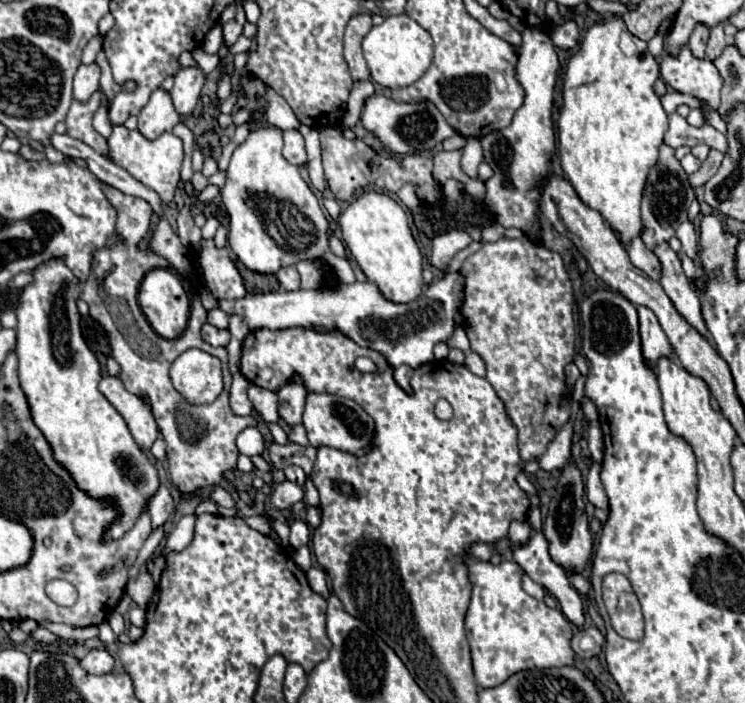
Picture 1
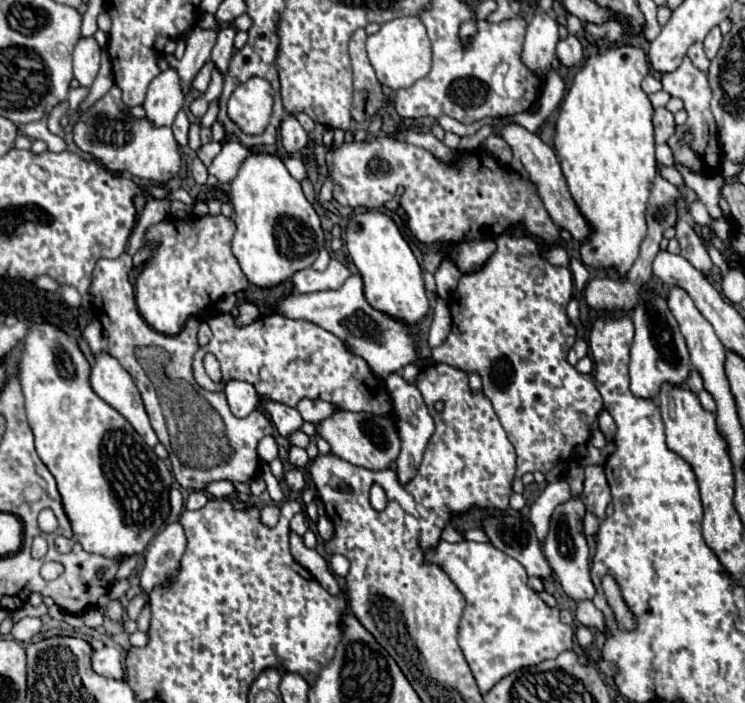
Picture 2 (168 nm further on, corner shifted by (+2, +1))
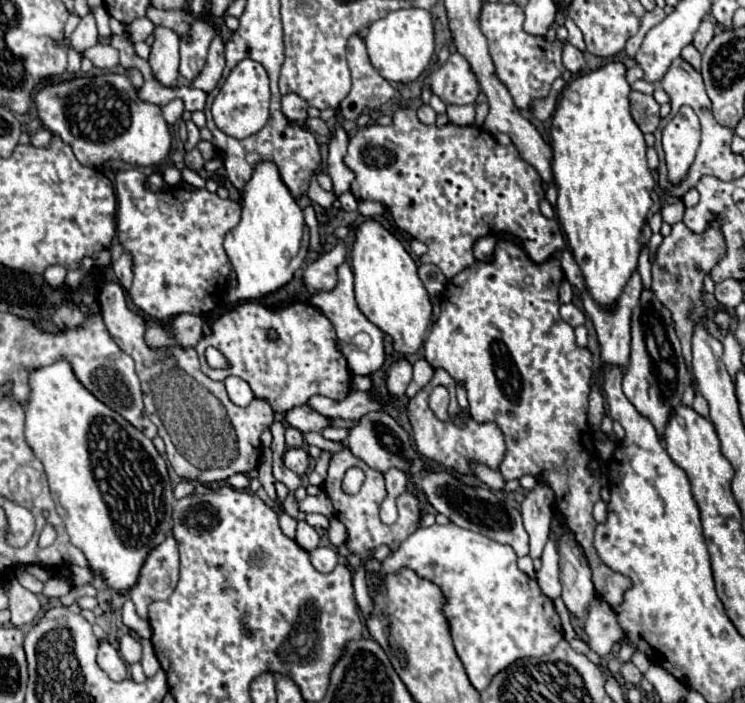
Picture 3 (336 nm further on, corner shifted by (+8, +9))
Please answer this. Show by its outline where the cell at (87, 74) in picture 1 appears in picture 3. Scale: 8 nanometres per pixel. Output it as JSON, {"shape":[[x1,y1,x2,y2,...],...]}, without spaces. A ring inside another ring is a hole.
{"shape":[[87,13,77,25,77,29,71,33,71,47,81,55,85,49,97,45,97,41,99,41,99,35,95,27,95,17,93,13]]}

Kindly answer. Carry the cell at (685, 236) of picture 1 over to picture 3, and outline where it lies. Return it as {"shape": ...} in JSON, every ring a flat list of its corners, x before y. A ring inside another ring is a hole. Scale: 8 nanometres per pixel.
{"shape":[[675,223,671,235,667,235,657,249,657,259,653,263,653,291,657,299,673,313,677,337,681,339,685,361,689,367,689,349,691,349,691,333,693,321,701,321,705,317,705,305,701,301,703,293,703,277,713,269,713,265,725,255,725,241,721,237,721,229,717,225,709,227,703,235,693,233,683,223]]}

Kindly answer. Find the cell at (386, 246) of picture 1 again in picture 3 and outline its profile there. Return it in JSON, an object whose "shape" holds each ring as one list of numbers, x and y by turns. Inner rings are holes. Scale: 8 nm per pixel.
{"shape":[[367,219,355,229,351,267,355,275,355,299,361,313,385,335,393,337,395,351,401,355,413,355,423,345,423,337,431,325,433,307,411,255,379,221]]}

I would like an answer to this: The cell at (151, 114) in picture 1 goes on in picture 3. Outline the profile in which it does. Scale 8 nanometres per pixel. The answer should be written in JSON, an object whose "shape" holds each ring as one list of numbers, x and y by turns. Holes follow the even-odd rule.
{"shape":[[155,27,149,65,163,87,175,87,179,77,179,37,165,27]]}

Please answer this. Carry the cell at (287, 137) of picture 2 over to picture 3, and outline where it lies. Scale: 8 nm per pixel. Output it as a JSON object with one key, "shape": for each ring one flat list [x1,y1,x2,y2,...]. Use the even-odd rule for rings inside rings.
{"shape":[[289,93,289,95,283,97,281,109,283,109,283,115,295,125,303,125,305,119,307,119,307,105,295,93]]}

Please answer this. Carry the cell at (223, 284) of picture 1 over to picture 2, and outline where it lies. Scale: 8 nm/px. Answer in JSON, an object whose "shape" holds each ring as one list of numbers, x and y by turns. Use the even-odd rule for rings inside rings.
{"shape":[[221,213,203,217,191,215,187,221,167,215,163,221,147,227,143,241,155,247,135,281,135,301,139,313,155,331,177,335,185,321,197,315,201,305,207,305,207,299,219,301,221,297,247,289,247,277,231,253,233,233,233,219]]}

